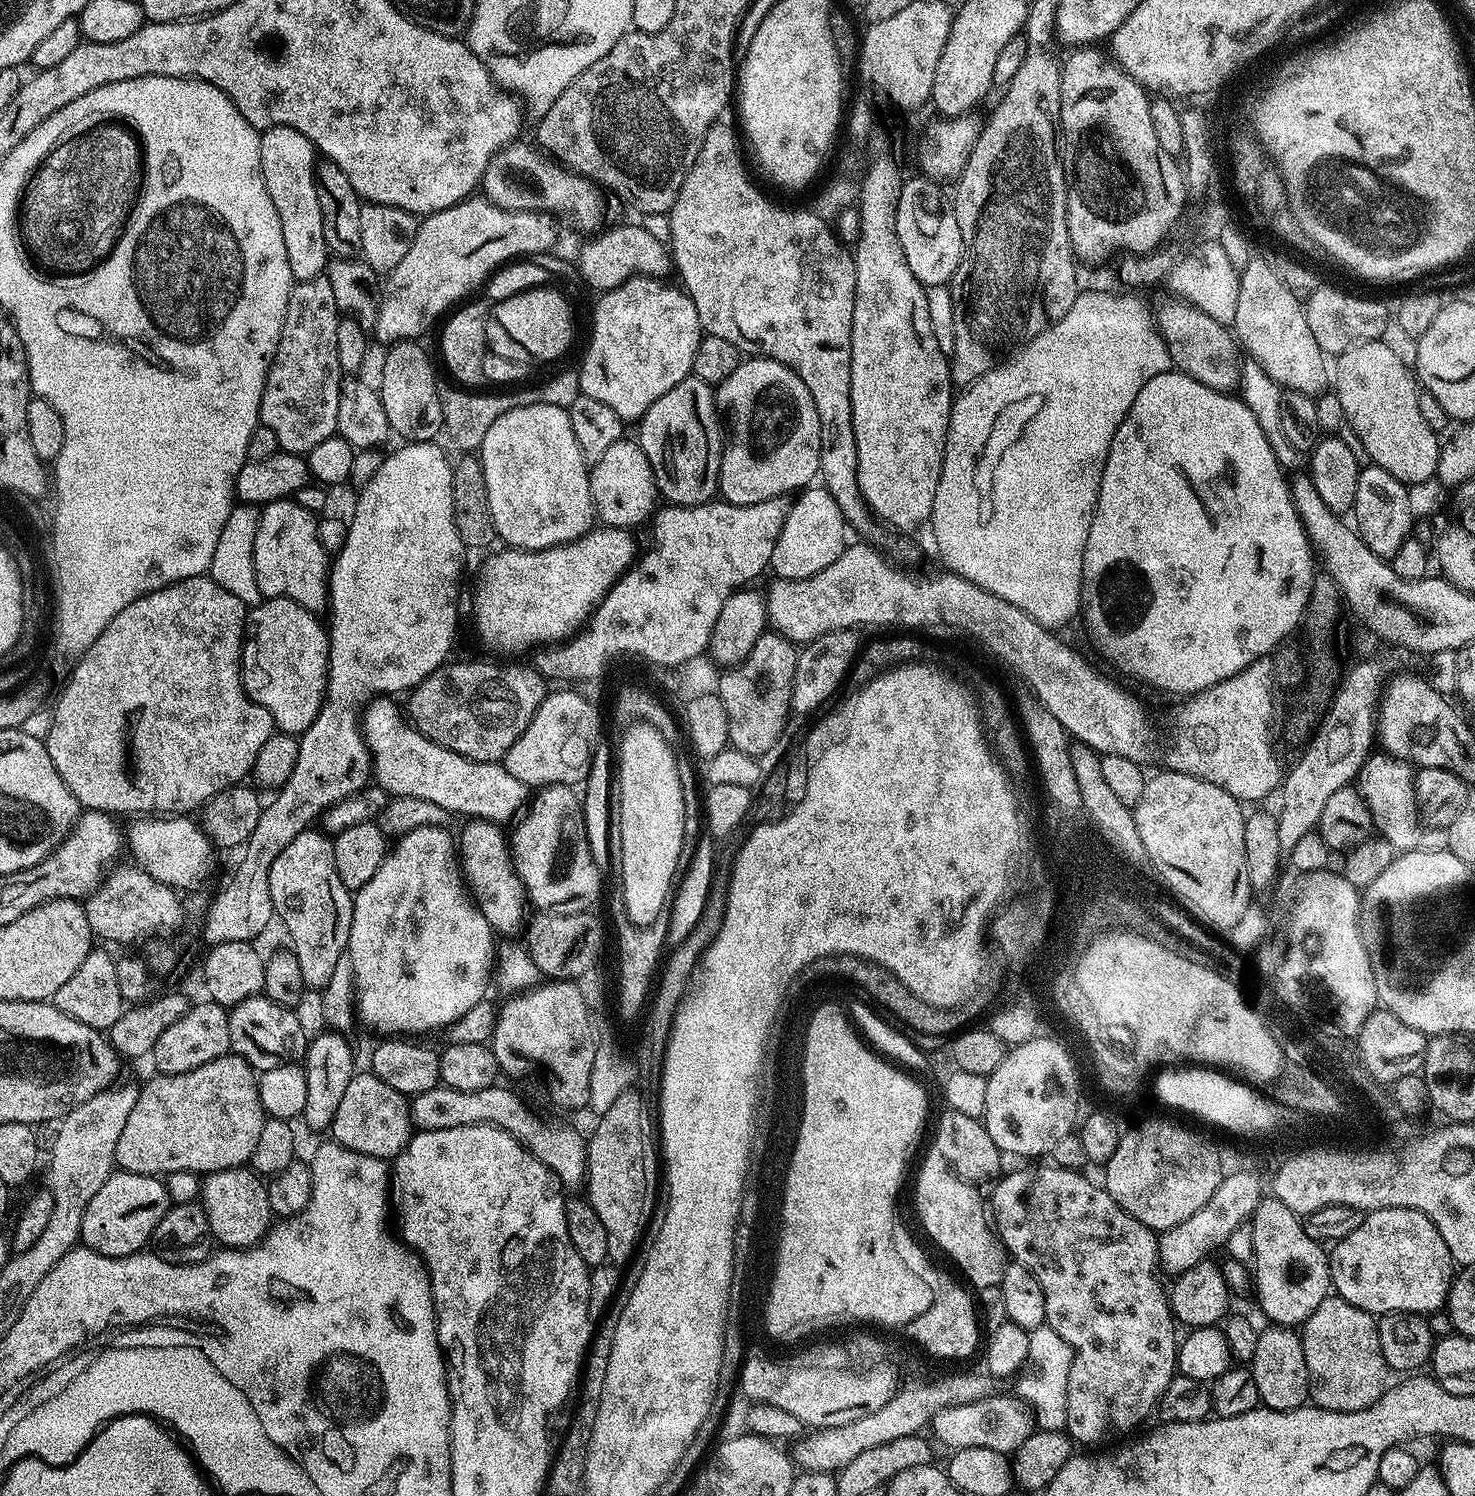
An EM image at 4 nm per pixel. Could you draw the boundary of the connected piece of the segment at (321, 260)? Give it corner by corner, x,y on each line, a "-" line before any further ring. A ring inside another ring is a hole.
273,124
260,132
260,169
270,202
278,210
282,222
282,238
286,242
286,258
290,261
293,281
313,280
328,267
330,253
322,230
322,206
318,206
316,189
316,148
290,126

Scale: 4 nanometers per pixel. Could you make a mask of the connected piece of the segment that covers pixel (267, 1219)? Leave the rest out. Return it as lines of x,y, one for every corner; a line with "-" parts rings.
251,1167
209,1172
200,1185
198,1203
210,1222
213,1241
224,1248
250,1248
260,1243
274,1223
265,1181

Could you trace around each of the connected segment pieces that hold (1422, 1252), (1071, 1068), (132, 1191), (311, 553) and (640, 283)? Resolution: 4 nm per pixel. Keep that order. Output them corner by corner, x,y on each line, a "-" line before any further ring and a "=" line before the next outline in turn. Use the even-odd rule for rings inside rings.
1387,1208
1367,1213
1349,1236
1331,1245
1332,1288
1343,1300
1373,1314
1441,1311
1448,1303
1454,1261
1442,1234
1418,1210
=
1040,1034
1027,1040
1025,1044
1015,1045
1011,1050
1005,1051
998,1070
992,1072
986,1086
986,1110
982,1123
1001,1153
1047,1157
1060,1139
1073,1135
1074,1125
1078,1120
1076,1103
1079,1100
1080,1080
1076,1077
1076,1064
1072,1061
1071,1054
1058,1041
=
113,1171
102,1190
90,1198
86,1214
82,1214
80,1240
83,1247
94,1250
100,1256
132,1256
151,1241
154,1226
162,1222
169,1207
168,1191
160,1176
=
295,499
276,500
263,505
260,513
260,525
254,534
254,574
258,578
258,590
261,597
281,596
298,602
306,610
317,614
329,607
328,578
330,575
330,556
324,551
318,538
318,520
310,510
298,506
=
636,276
622,286
603,293
592,312
592,341
588,344
584,361
578,364
580,390
583,395
598,398
598,402
610,406
610,410
614,410
614,414
625,422
639,422
646,410
662,398
662,394
674,390
678,382
692,375
694,354
702,335
698,310
694,310
694,302
687,292
664,283
668,282
660,278

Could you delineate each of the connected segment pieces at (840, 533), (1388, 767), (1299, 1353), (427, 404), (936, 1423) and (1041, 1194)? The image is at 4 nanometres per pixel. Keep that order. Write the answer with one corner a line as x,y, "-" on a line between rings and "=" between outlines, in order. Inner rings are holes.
809,486
791,501
788,517
782,526
782,534
774,542
774,554
770,565
771,571
781,580
801,580
826,570
838,554
846,547
846,525
838,502
830,498
823,486
-
797,499
797,500
796,500
=
1387,754
1376,755
1369,755
1364,762
1362,773
1364,800
1368,803
1375,831
1390,841
1393,848
1404,850
1409,847
1408,839
1418,839
1421,832
1418,827
1418,813
1414,803
1414,772
1402,760
=
1264,1326
1258,1334
1258,1346
1250,1362
1254,1382
1258,1385
1260,1403
1274,1410
1294,1410
1309,1403
1310,1374
1306,1370
1306,1354
1302,1350
1300,1332
1292,1326
=
402,340
399,341
391,347
387,349
388,352
384,356
384,365
380,368
380,385
378,385
378,391
380,394
380,401
382,402
382,406
386,410
386,418
388,419
388,427
391,429
393,433
396,432
401,436
401,441
404,442
432,442
437,439
436,435
441,435
442,429
444,428
444,415
442,414
442,406
440,405
441,393
439,391
436,392
436,372
432,369
432,360
428,357
428,352
426,349
420,345
420,342
416,340
=
993,1394
978,1402
966,1402
966,1406
952,1406
950,1410
939,1411
930,1428
942,1443
950,1446
949,1449
983,1446
1008,1456
1014,1454
1036,1430
1035,1411
1033,1405
1015,1394
=
1047,1166
1040,1168
1033,1178
1028,1172
1012,1172
1001,1175
995,1181
990,1192
990,1216
994,1221
994,1231
1004,1246
1005,1253
1015,1263
1021,1264
1025,1270
1032,1275
1042,1286
1042,1294
1046,1302
1045,1321
1055,1330
1073,1350
1073,1357
1068,1366
1068,1381
1066,1382
1066,1398
1062,1402
1063,1407
1068,1410
1068,1421
1066,1431
1077,1445
1080,1444
1100,1444
1103,1440
1108,1440
1111,1436
1116,1436
1119,1432
1128,1432
1131,1428
1136,1428
1151,1412
1155,1413
1158,1402
1164,1397
1164,1391
1170,1386
1173,1376
1177,1375
1176,1349
1178,1347
1178,1335
1176,1336
1177,1321
1172,1314
1169,1293
1160,1285
1160,1280
1156,1277
1158,1273
1158,1261
1160,1258
1160,1241
1157,1233
1152,1229
1142,1226
1138,1218
1126,1214
1114,1198
1099,1183
1091,1184
1086,1177
1080,1176
1079,1171
1070,1168
1057,1168

